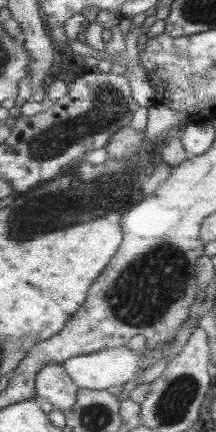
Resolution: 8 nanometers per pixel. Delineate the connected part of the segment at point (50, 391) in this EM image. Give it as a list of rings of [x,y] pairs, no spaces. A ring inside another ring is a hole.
[[[49,364],[42,370],[36,388],[39,398],[53,404],[54,409],[69,412],[78,404],[80,388],[62,364]]]

